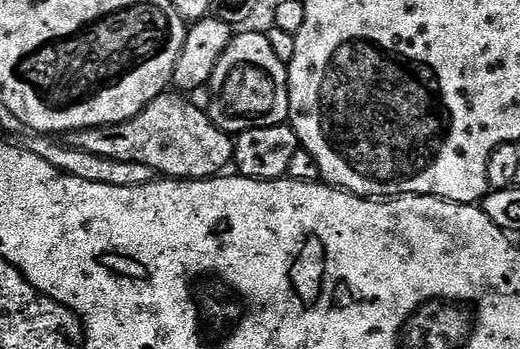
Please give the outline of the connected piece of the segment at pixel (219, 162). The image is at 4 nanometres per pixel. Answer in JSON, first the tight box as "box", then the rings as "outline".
{"box":[67,91,235,181],"outline":[[[177,91],[161,93],[142,113],[135,115],[130,121],[114,125],[100,125],[94,129],[76,129],[68,134],[67,144],[71,149],[87,151],[87,155],[99,155],[103,159],[115,159],[119,163],[145,165],[153,170],[154,174],[165,179],[203,181],[207,177],[224,174],[228,170],[225,168],[228,165],[230,168],[235,161],[234,138],[222,131],[204,108],[194,105],[188,96]]]}

